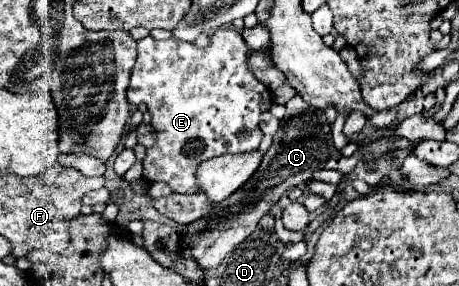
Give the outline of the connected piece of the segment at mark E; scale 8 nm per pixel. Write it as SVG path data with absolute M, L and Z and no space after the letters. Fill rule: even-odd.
M220 29L212 43L204 49L182 43L182 41L156 41L146 37L138 41L138 59L132 69L128 101L146 103L152 115L152 127L156 129L156 143L146 151L144 157L144 179L148 183L168 183L174 193L198 193L196 169L202 161L224 155L224 153L246 153L254 151L260 145L260 115L270 109L272 93L262 85L254 73L248 69L248 57L252 49L246 45L244 37L234 29Z

